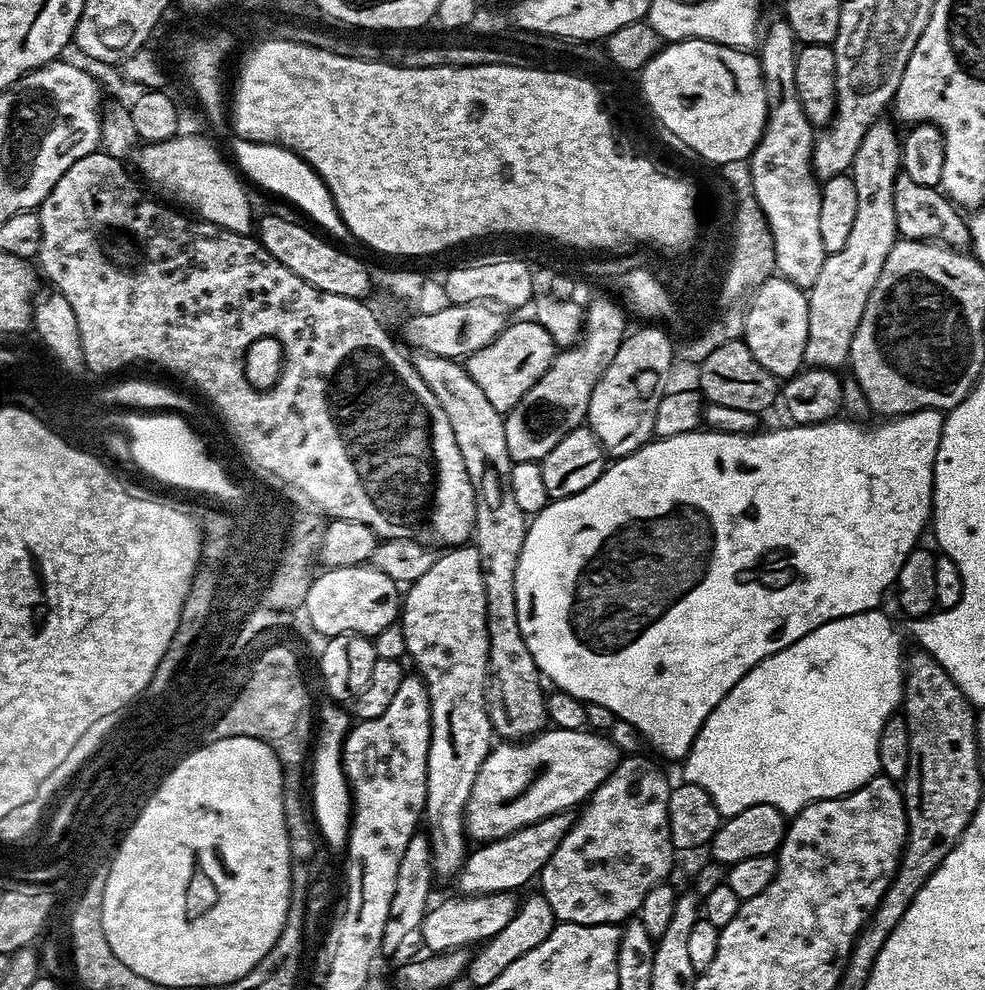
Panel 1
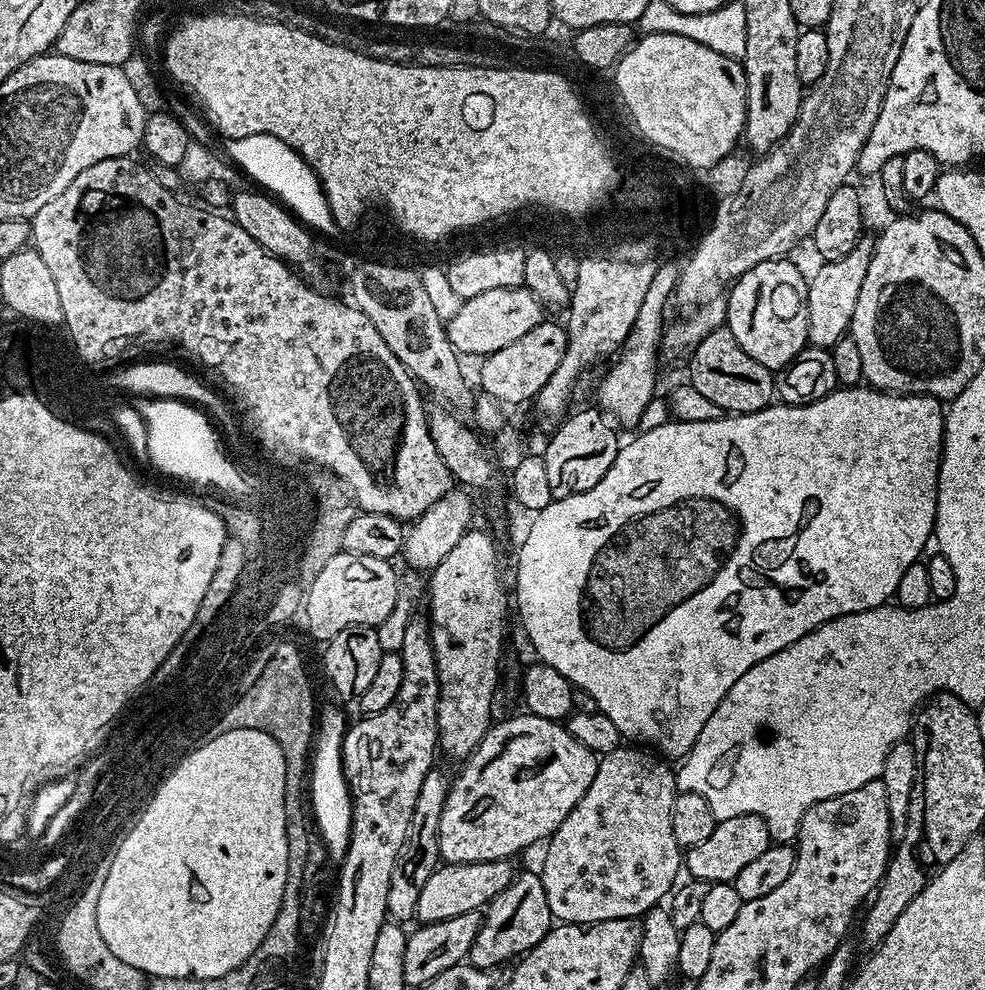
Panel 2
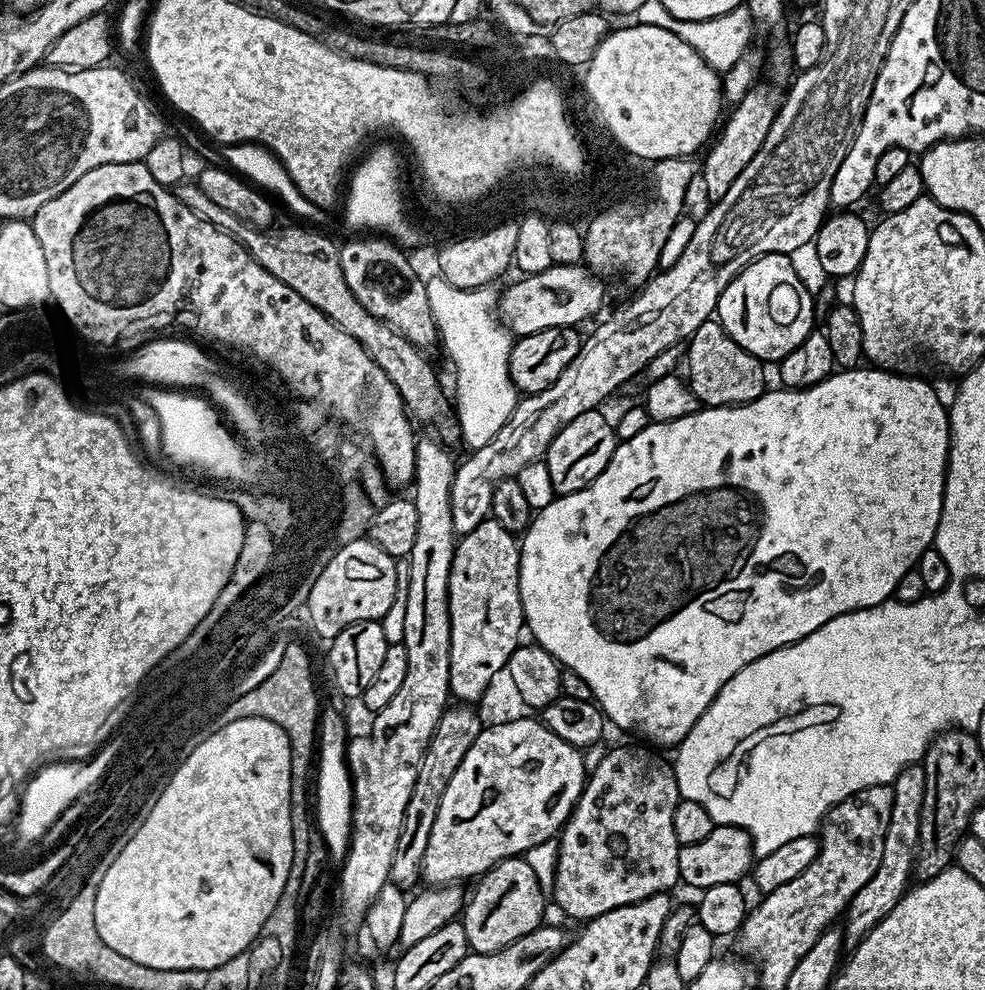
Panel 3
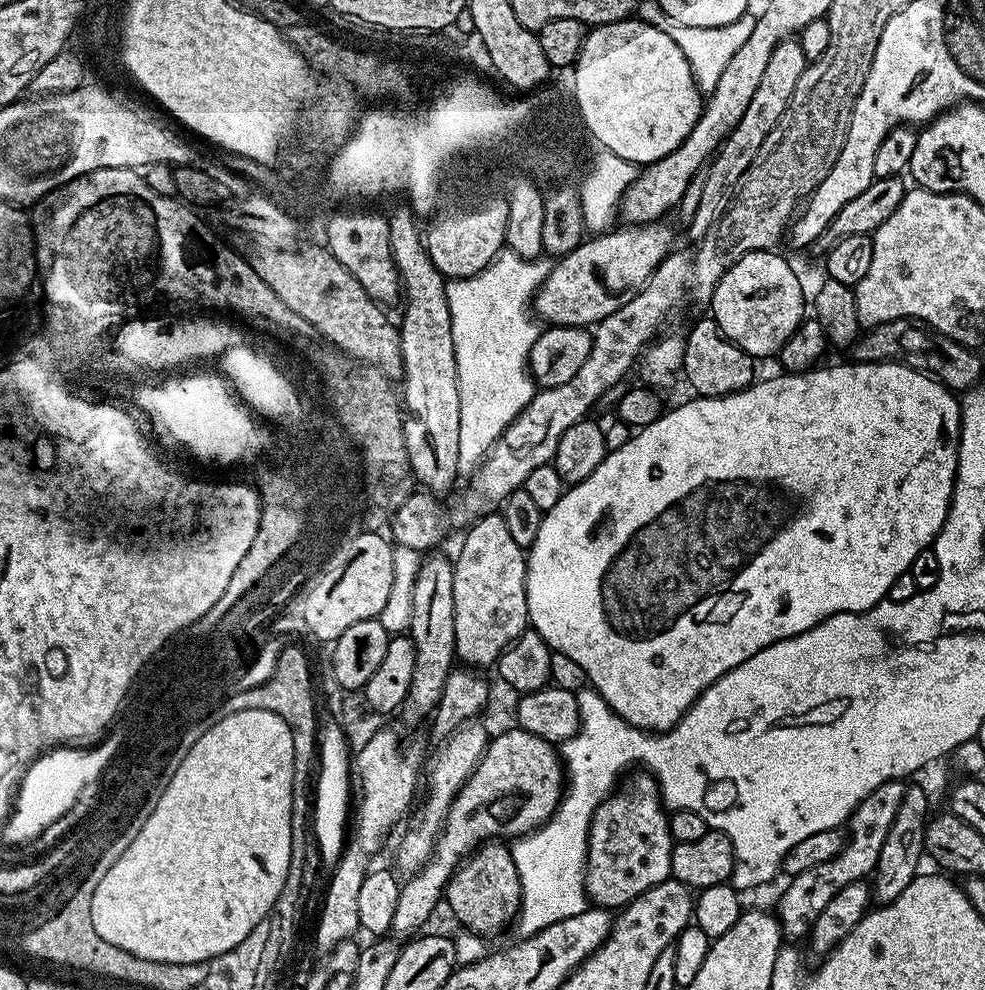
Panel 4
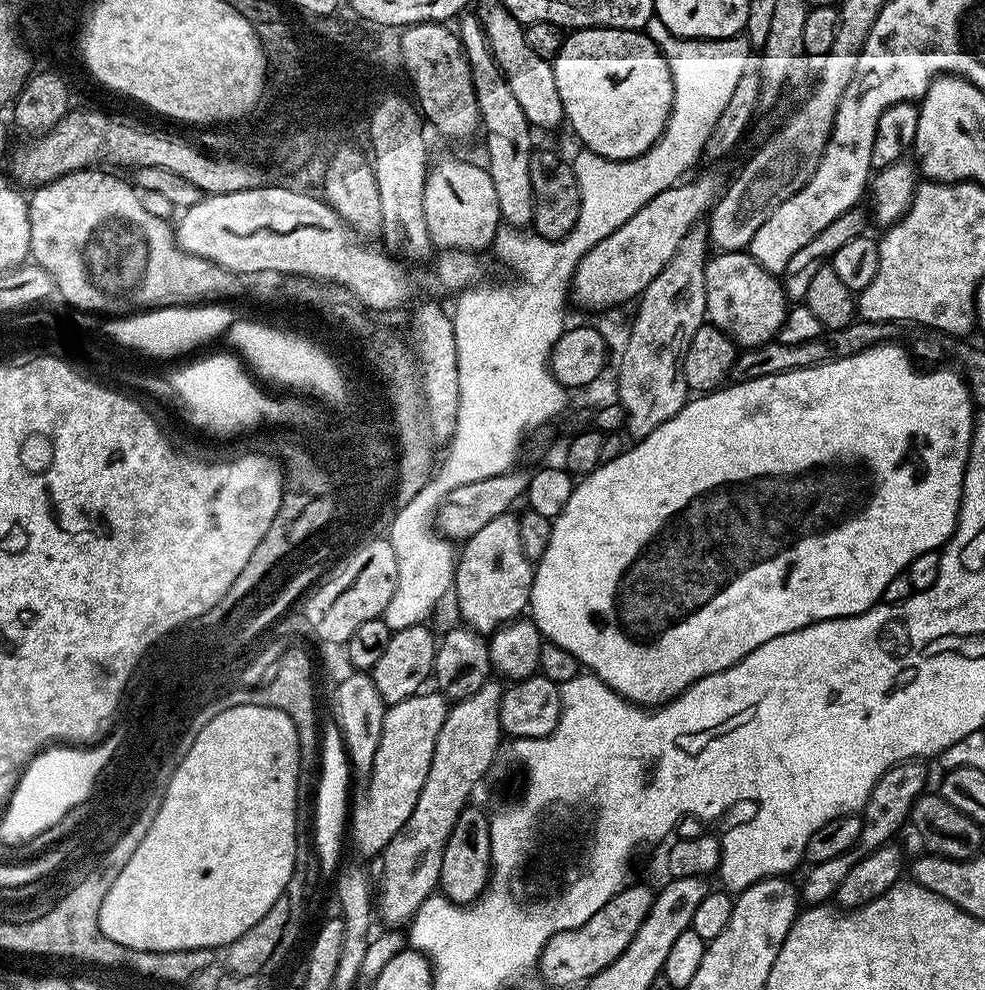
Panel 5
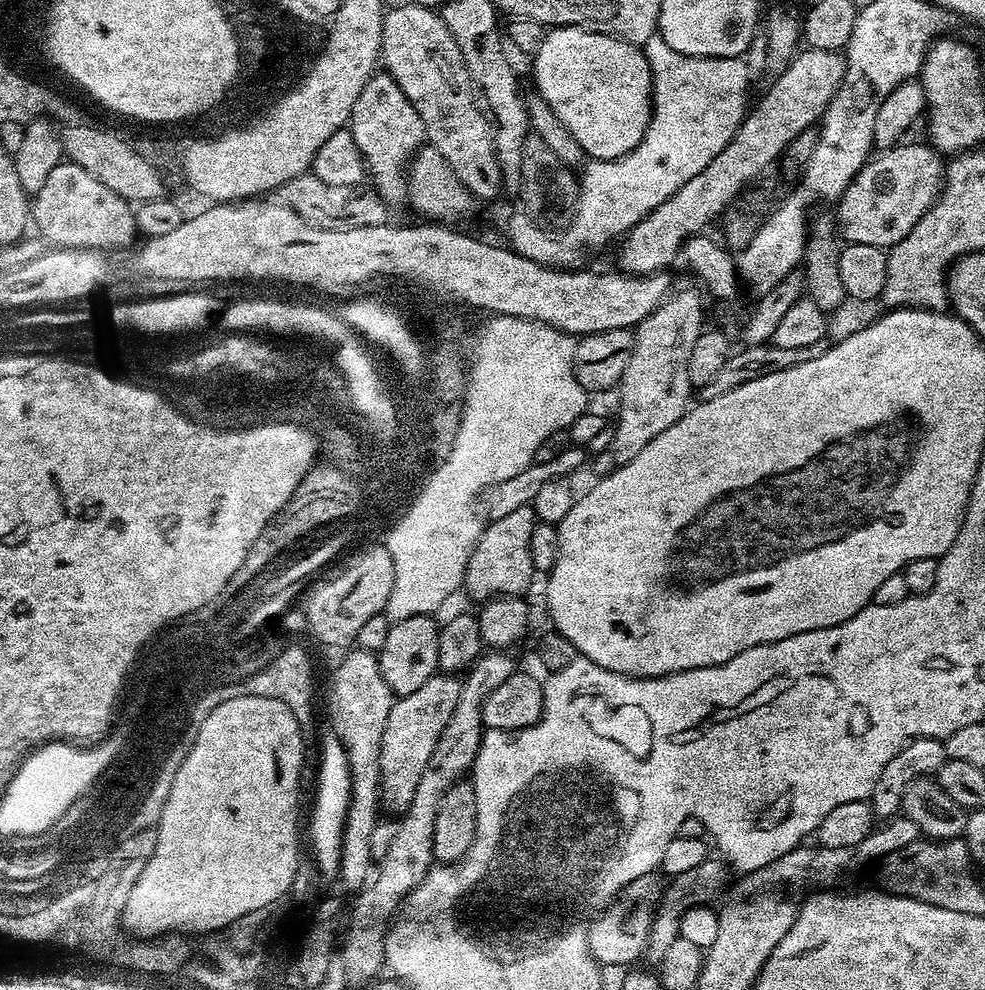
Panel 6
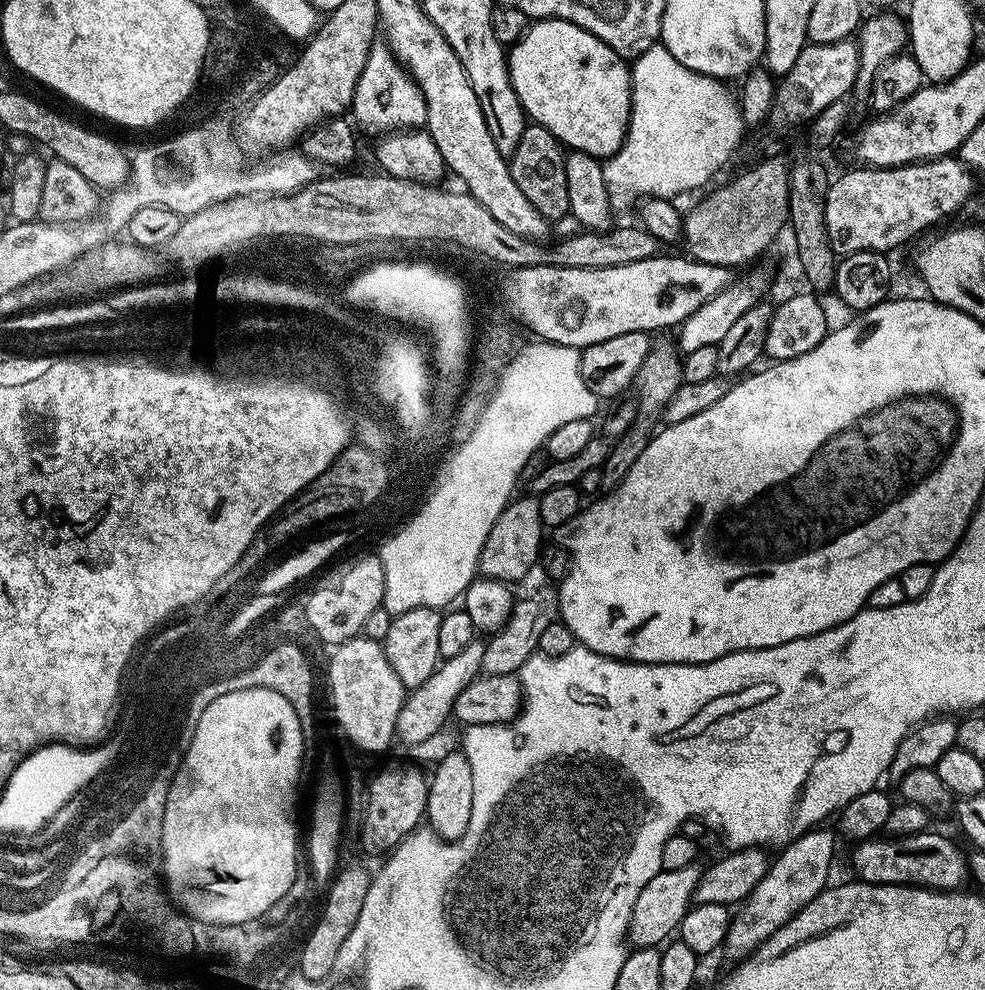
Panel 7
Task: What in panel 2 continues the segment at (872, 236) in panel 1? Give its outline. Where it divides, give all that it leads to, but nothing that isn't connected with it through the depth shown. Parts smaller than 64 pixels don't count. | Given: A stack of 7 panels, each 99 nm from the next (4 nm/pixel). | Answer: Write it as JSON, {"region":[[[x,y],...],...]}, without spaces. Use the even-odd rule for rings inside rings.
{"region":[[[862,238],[846,254],[846,258],[829,260],[822,266],[813,280],[808,281],[808,344],[814,348],[826,348],[831,350],[840,339],[849,335],[854,318],[854,306],[858,302],[858,293],[862,291],[862,278],[866,278],[866,270],[870,270],[873,241]]]}

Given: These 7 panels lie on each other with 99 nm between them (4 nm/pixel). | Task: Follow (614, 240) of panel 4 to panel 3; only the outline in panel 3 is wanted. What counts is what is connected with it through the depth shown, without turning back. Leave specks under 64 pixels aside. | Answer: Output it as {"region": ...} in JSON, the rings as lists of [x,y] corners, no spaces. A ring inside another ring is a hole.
{"region":[[[583,263],[553,264],[546,270],[519,278],[498,296],[500,323],[516,338],[538,334],[538,330],[576,328],[604,304],[605,281]]]}

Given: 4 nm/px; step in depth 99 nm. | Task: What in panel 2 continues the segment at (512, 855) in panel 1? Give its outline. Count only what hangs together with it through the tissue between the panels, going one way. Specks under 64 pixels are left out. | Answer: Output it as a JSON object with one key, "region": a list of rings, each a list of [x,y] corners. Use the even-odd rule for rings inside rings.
{"region":[[[509,859],[466,864],[441,863],[418,894],[415,919],[420,924],[433,924],[483,909],[513,880],[516,869],[511,864]]]}

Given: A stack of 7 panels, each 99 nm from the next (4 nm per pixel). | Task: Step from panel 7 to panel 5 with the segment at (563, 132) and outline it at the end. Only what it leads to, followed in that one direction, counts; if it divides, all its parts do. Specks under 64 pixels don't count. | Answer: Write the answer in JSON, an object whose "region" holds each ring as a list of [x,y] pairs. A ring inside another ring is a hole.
{"region":[[[578,28],[569,31],[563,37],[563,44],[557,50],[556,55],[550,60],[554,72],[554,82],[558,84],[558,98],[562,98],[564,107],[564,119],[576,131],[576,136],[585,144],[589,153],[605,156],[608,160],[629,160],[635,156],[641,156],[646,150],[650,150],[656,144],[656,139],[663,134],[668,118],[672,115],[672,103],[674,102],[674,82],[670,74],[670,66],[666,58],[660,53],[660,47],[649,38],[647,31],[618,30],[617,28]]]}

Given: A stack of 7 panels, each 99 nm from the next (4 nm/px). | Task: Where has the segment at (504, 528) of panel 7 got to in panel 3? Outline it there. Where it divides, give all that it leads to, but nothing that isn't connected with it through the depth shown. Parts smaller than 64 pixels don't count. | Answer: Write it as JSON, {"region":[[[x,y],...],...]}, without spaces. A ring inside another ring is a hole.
{"region":[[[491,518],[484,520],[474,530],[463,533],[459,537],[456,553],[450,566],[450,582],[448,583],[448,609],[450,610],[450,693],[460,702],[477,702],[482,698],[483,691],[489,685],[490,678],[493,677],[502,667],[508,666],[510,654],[520,647],[522,637],[520,631],[525,631],[524,611],[522,610],[522,598],[520,597],[520,546],[517,537],[502,527],[498,521]]]}

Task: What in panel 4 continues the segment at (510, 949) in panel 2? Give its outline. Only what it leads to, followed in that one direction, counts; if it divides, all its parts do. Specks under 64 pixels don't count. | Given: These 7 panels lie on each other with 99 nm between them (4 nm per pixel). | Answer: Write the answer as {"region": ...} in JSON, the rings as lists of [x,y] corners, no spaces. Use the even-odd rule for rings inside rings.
{"region":[[[500,840],[481,844],[448,879],[442,896],[446,904],[448,900],[453,918],[464,927],[461,929],[481,938],[502,931],[504,924],[513,923],[520,915],[520,879],[511,847]]]}

